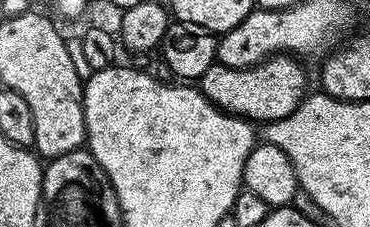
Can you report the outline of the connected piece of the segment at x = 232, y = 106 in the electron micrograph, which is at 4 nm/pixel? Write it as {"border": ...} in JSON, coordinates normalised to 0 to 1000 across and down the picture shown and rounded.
{"border":[[[754,233],[670,308],[630,308],[578,278],[541,339],[541,401],[581,471],[673,533],[719,542],[795,507],[824,432],[824,322],[795,247]]]}

